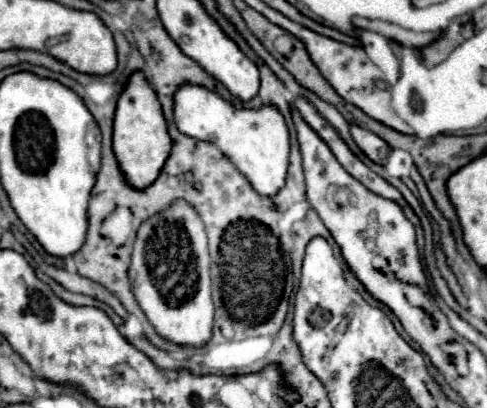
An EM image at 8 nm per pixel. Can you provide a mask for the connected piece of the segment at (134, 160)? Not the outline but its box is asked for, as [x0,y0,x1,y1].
[113,70,171,188]

